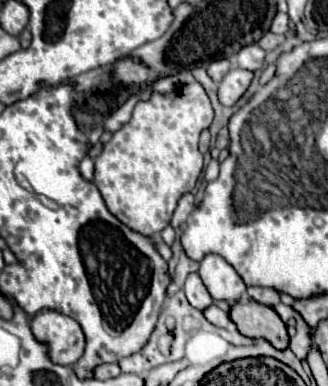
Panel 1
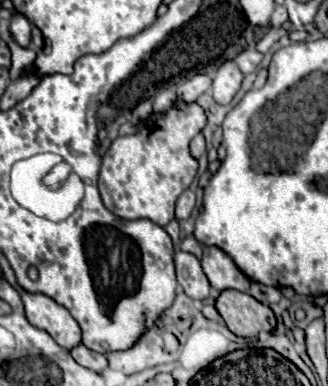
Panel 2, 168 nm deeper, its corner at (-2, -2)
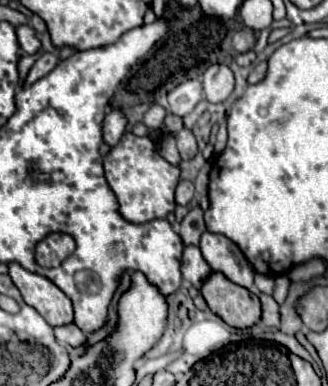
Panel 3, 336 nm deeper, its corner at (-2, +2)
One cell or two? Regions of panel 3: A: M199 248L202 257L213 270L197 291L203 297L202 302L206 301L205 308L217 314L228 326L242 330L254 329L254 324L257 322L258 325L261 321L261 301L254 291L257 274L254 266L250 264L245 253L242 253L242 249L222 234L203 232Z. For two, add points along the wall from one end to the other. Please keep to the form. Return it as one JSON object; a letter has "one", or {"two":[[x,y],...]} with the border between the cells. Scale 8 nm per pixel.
{"A":{"two":[[212,271],[221,271],[235,283],[253,290]]}}

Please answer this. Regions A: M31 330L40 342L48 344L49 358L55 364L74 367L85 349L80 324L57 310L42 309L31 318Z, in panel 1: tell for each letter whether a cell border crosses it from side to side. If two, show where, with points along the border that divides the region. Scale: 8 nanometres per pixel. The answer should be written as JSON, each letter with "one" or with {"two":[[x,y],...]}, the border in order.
{"A":"one"}

